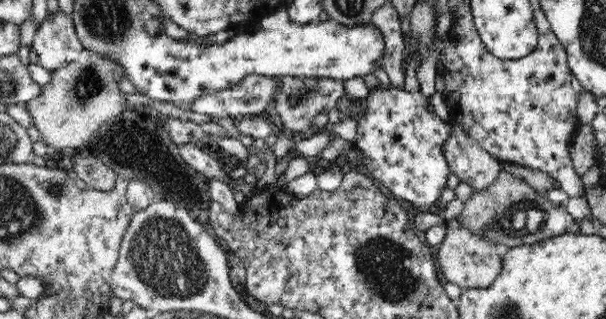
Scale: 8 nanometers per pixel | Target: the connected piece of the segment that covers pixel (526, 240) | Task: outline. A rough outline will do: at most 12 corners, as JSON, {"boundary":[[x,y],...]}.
{"boundary":[[503,169],[456,217],[507,249],[562,235],[563,205]]}

